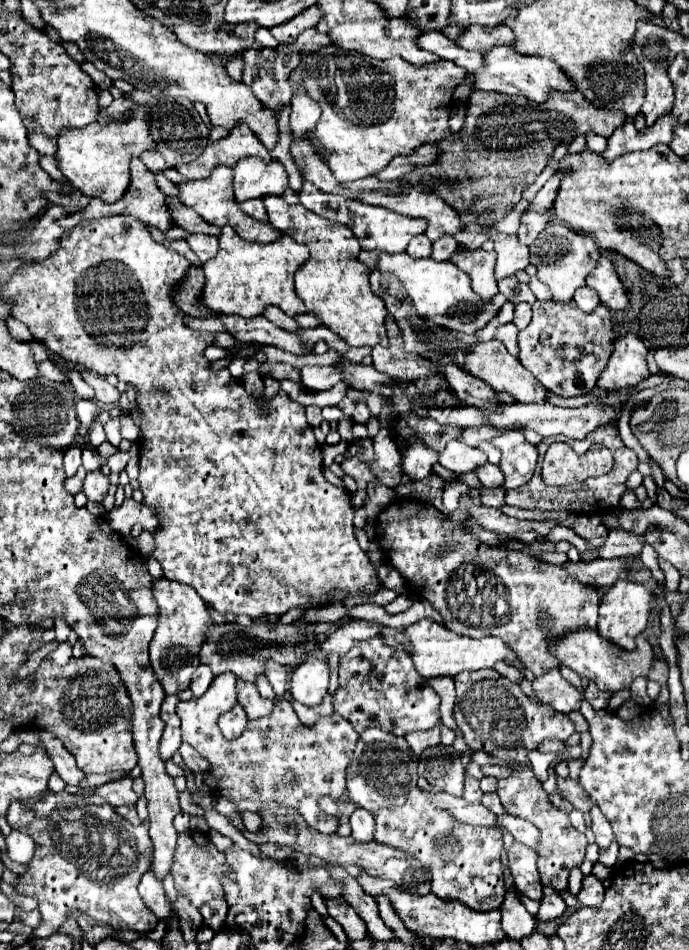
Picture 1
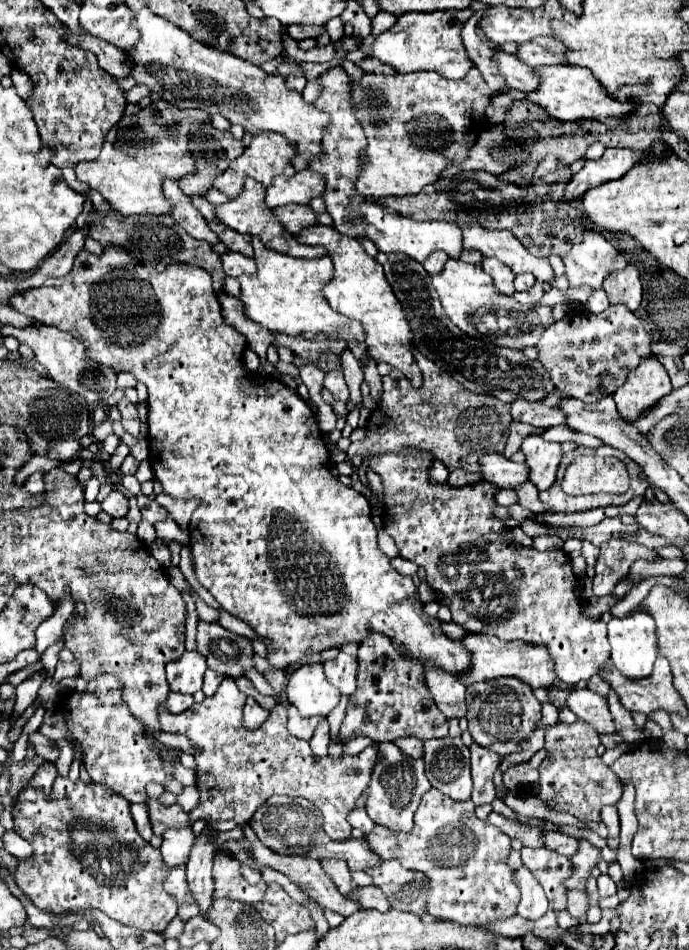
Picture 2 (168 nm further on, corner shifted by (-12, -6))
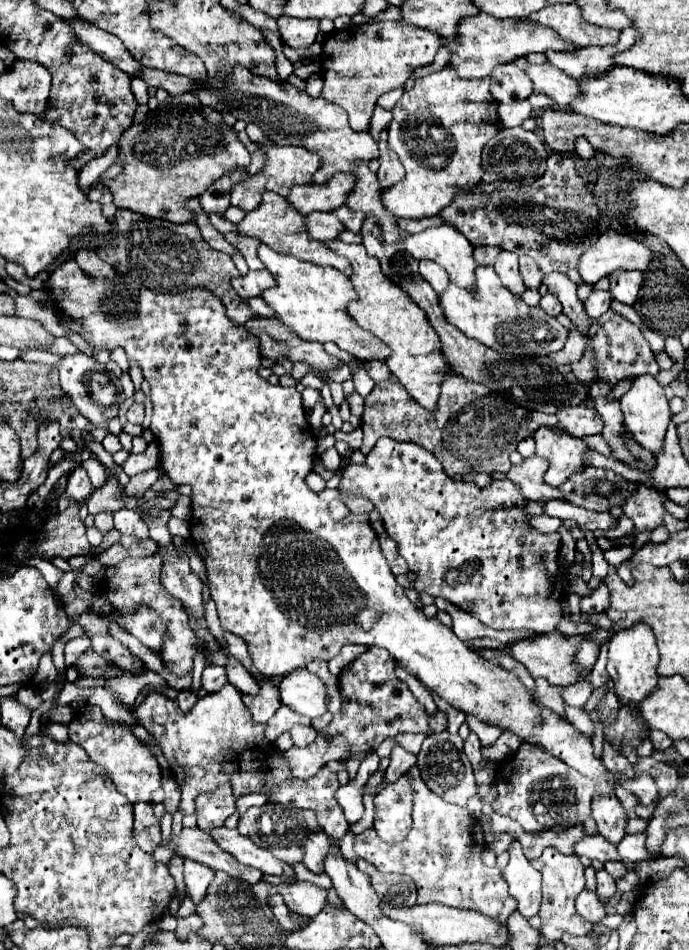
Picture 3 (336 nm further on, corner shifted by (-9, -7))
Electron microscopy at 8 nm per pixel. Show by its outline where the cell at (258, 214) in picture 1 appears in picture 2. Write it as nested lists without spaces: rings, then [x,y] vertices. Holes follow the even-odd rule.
[[[288,204],[282,208],[274,208],[276,218],[286,226],[290,234],[298,234],[304,226],[314,226],[318,224],[316,214],[312,212],[310,206],[300,206],[300,204]]]

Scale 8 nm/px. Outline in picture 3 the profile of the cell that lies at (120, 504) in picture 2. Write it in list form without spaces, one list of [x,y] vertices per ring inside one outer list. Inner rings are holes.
[[[119,509],[113,513],[115,519],[115,529],[119,529],[123,535],[135,535],[135,537],[149,537],[147,525],[141,521],[141,517],[135,511],[129,509]]]

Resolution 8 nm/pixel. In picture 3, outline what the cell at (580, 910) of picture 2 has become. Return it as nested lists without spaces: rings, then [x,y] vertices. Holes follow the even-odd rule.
[[[583,889],[575,901],[577,905],[577,913],[591,921],[591,923],[599,923],[603,917],[605,917],[605,909],[603,909],[603,903],[597,899],[597,893],[595,891],[589,891],[589,889]]]

